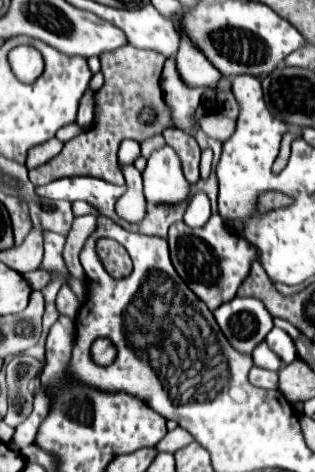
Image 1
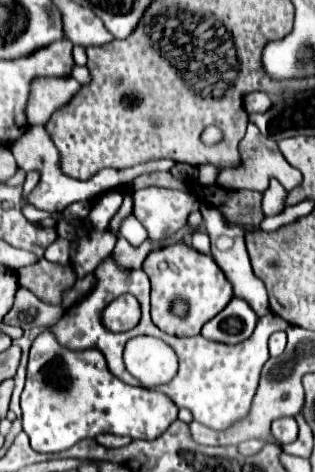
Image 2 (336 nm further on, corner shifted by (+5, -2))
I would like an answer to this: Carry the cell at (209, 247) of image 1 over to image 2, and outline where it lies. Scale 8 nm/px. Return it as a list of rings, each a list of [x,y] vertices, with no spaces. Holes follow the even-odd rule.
[[[178,242],[160,250],[154,250],[144,260],[144,272],[152,282],[152,322],[166,334],[172,336],[196,336],[202,326],[212,320],[218,312],[226,308],[232,300],[232,284],[214,262],[210,254],[202,254],[194,250],[190,244]],[[184,300],[188,304],[186,314],[176,314],[172,310],[172,302]]]

